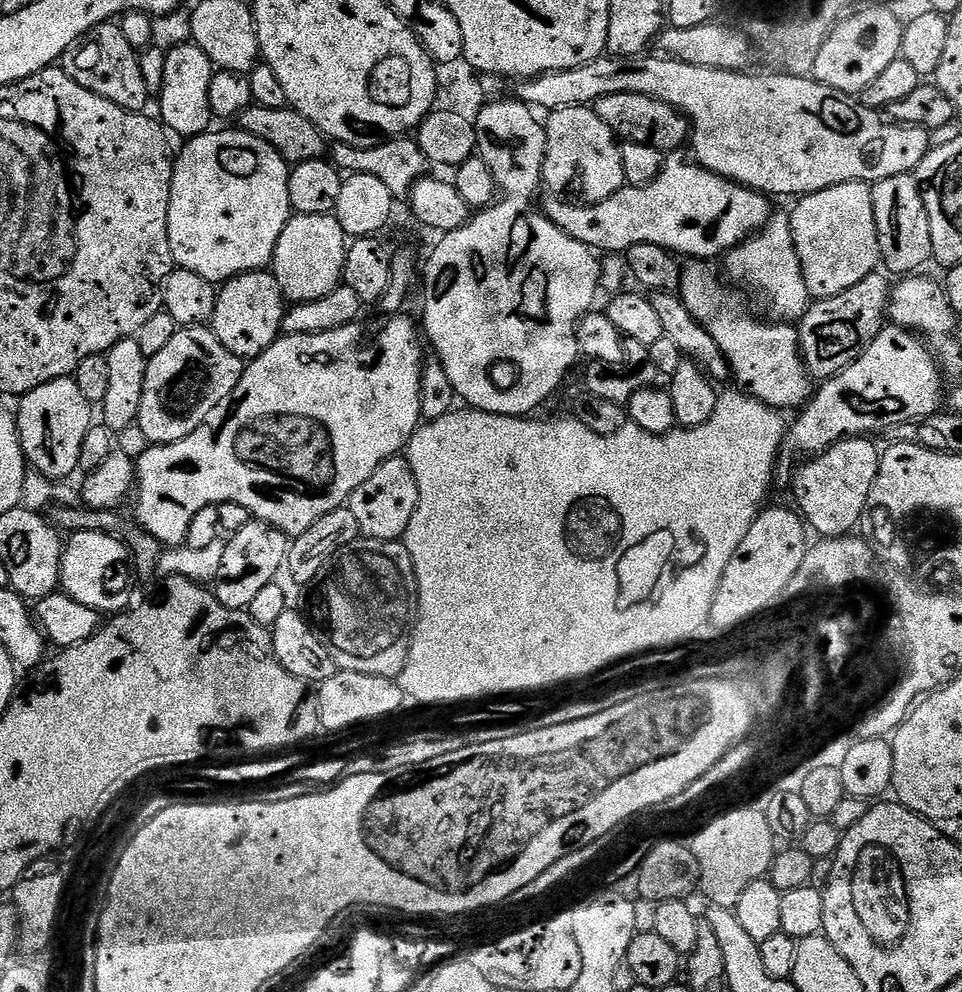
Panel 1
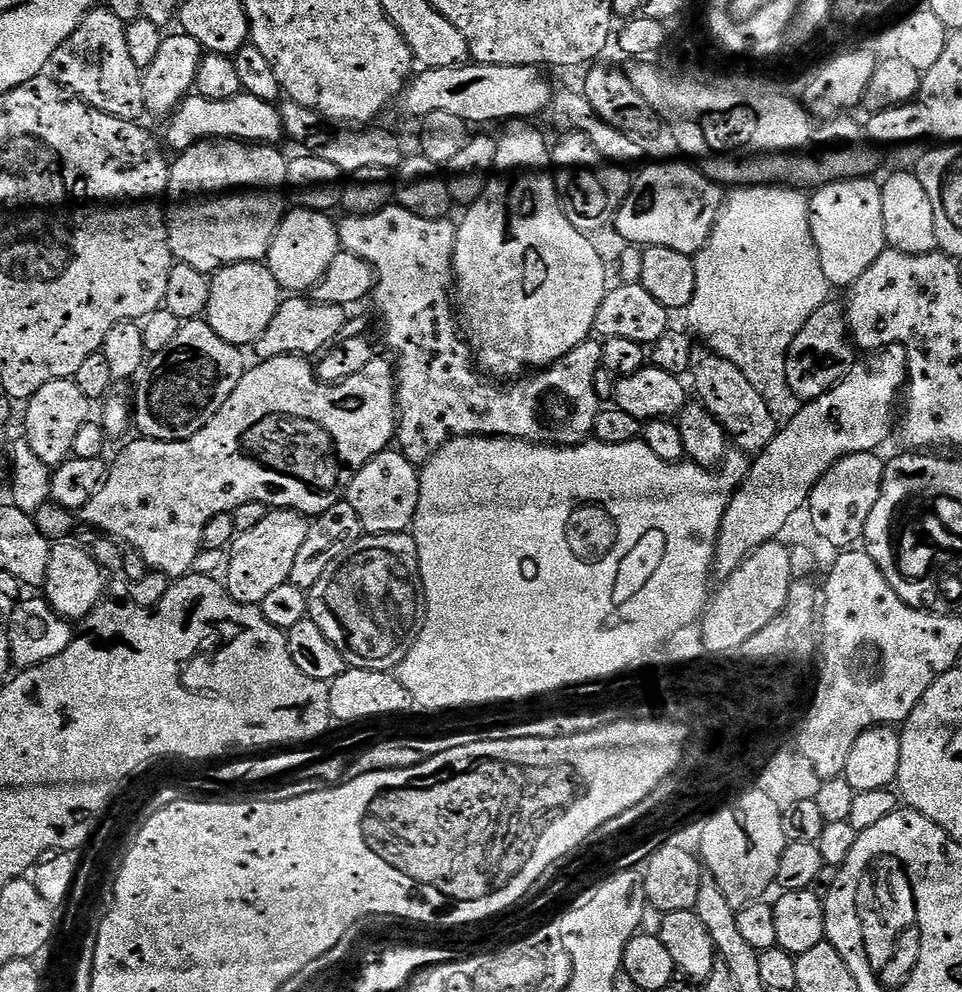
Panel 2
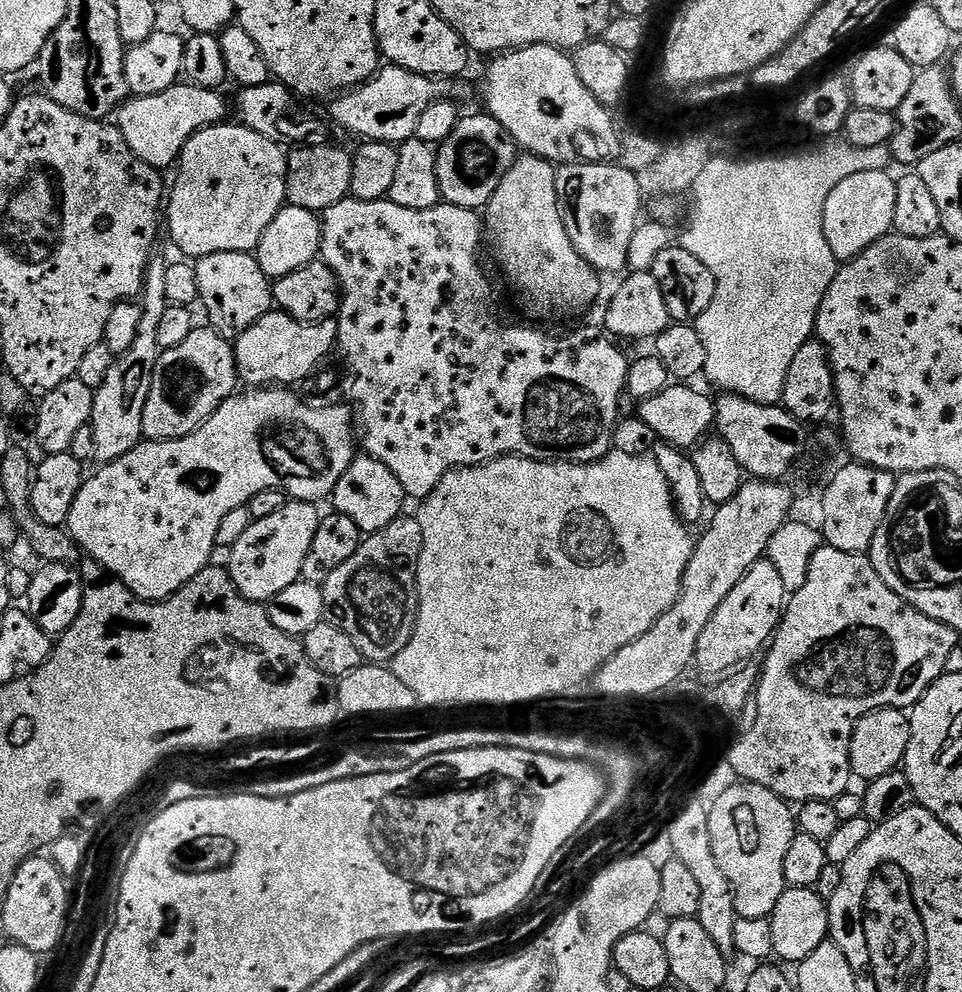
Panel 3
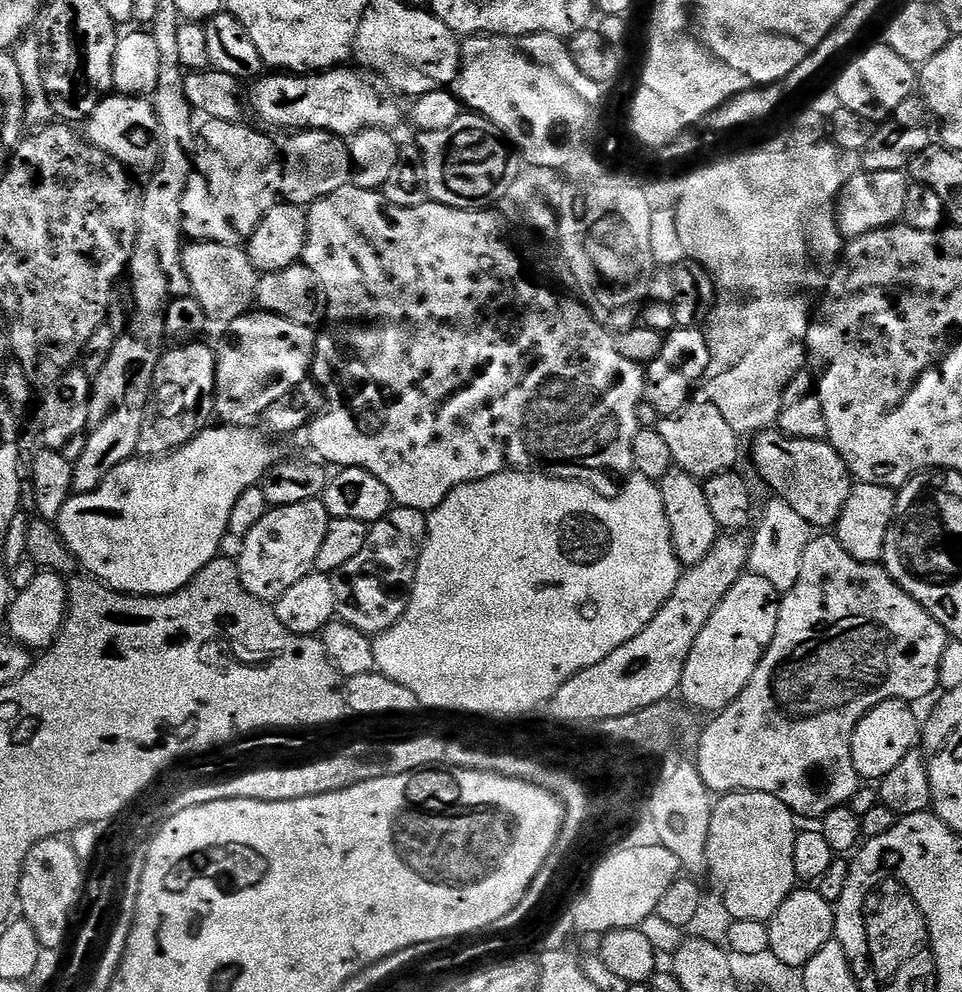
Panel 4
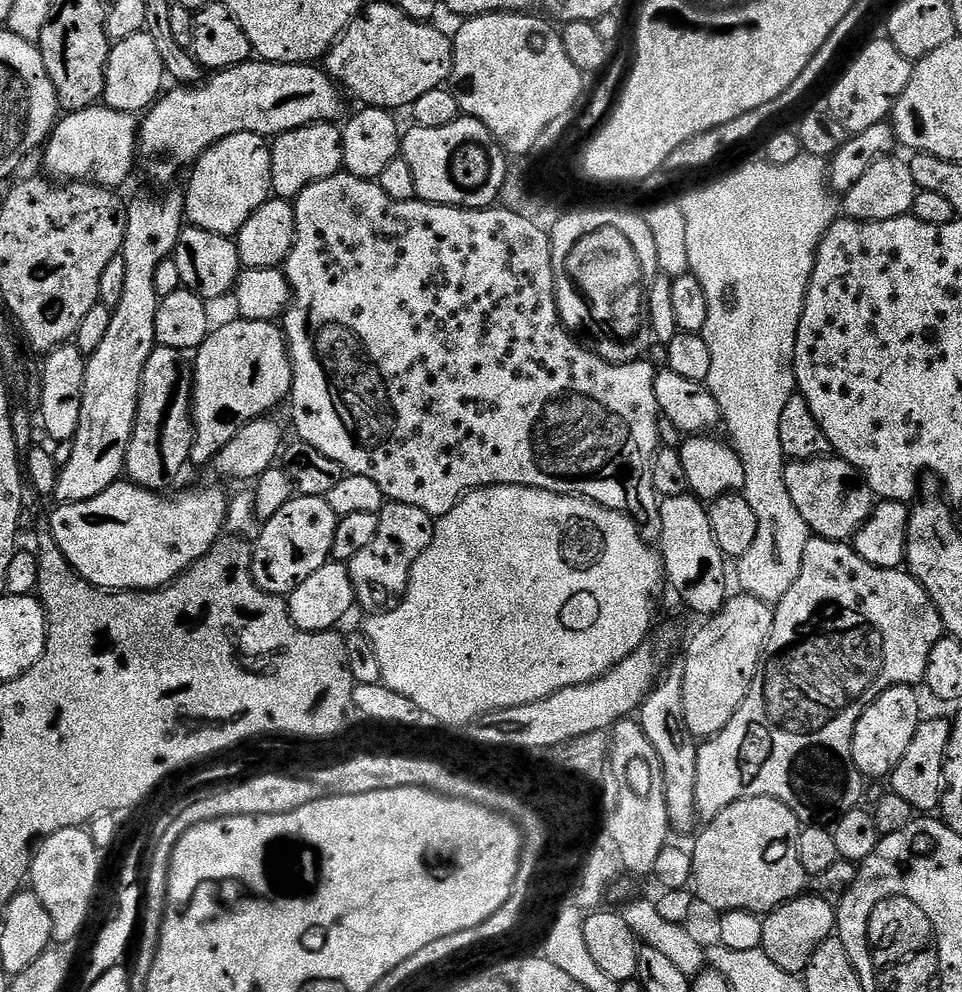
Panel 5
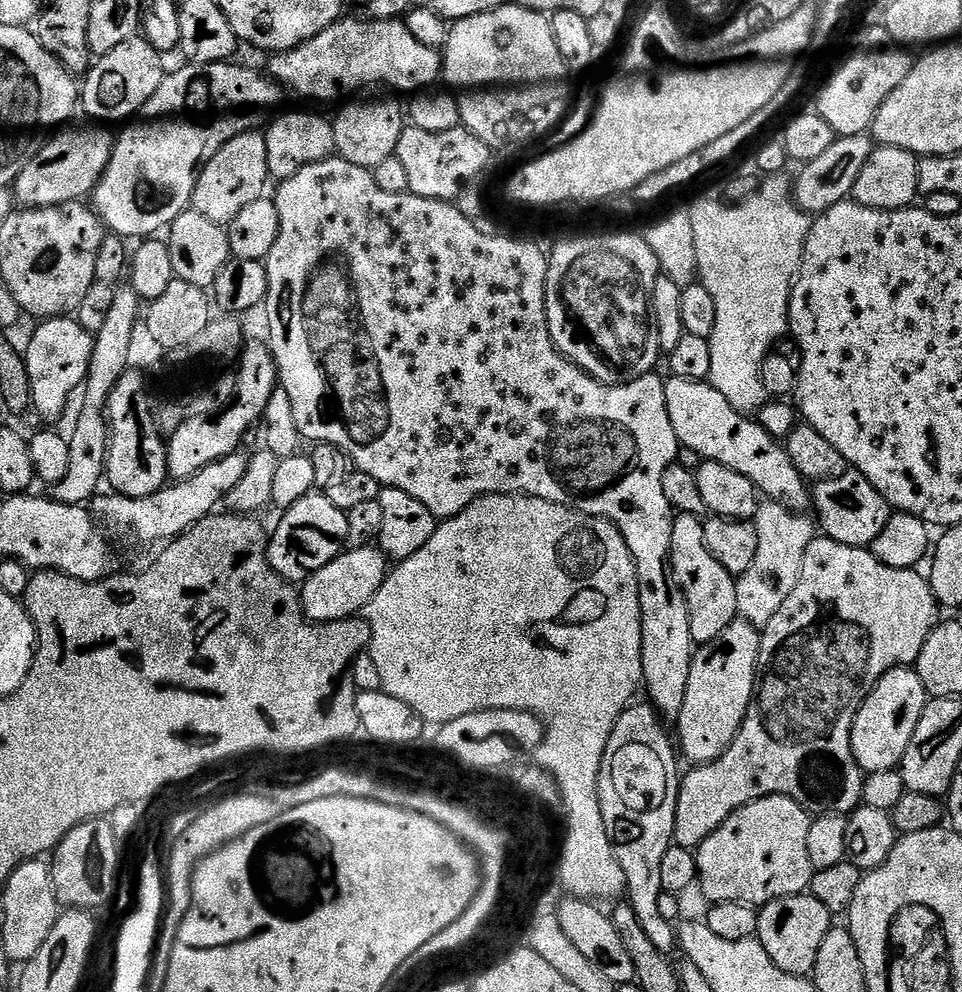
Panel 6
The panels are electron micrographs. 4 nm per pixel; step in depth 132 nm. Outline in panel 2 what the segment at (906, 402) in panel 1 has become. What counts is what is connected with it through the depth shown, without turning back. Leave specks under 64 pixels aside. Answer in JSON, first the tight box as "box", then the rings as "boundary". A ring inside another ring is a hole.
{"box":[714,344,908,578],"boundary":[[[895,344],[889,348],[884,349],[883,352],[878,352],[867,357],[868,360],[865,362],[857,363],[856,367],[853,368],[852,373],[848,375],[845,380],[838,386],[831,389],[817,400],[809,401],[803,405],[804,408],[788,425],[781,427],[777,431],[775,439],[772,440],[770,446],[768,446],[764,451],[755,457],[756,460],[750,467],[747,469],[748,477],[743,481],[739,481],[738,487],[735,492],[731,493],[730,499],[728,501],[728,508],[724,511],[724,521],[720,524],[720,536],[716,539],[716,562],[714,565],[715,571],[717,573],[721,572],[721,577],[727,578],[731,576],[734,570],[738,570],[744,564],[744,557],[748,556],[756,548],[762,547],[764,544],[775,541],[778,530],[781,529],[782,524],[786,521],[786,518],[789,518],[790,514],[794,513],[794,510],[799,510],[803,508],[804,505],[807,505],[810,494],[814,490],[817,482],[840,460],[846,458],[847,456],[853,456],[859,452],[876,452],[880,450],[880,447],[888,440],[888,435],[893,435],[894,432],[894,421],[898,416],[898,408],[896,408],[892,403],[899,401],[901,399],[902,393],[905,391],[907,382],[908,382],[908,351],[904,349],[900,344]]]}

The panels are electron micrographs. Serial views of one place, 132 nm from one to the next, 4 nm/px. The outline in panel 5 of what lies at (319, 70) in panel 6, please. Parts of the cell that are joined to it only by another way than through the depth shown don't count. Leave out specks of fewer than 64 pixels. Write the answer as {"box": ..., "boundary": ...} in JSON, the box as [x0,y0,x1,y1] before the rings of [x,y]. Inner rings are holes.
{"box":[323,3,453,110],"boundary":[[[365,3],[363,10],[350,21],[348,29],[336,39],[328,55],[323,57],[323,71],[327,72],[349,97],[352,95],[354,99],[361,100],[361,105],[389,110],[407,109],[414,102],[418,102],[422,94],[435,88],[443,88],[452,79],[453,41],[449,33],[447,36],[446,33],[439,32],[436,26],[432,22],[410,18],[395,3]]]}

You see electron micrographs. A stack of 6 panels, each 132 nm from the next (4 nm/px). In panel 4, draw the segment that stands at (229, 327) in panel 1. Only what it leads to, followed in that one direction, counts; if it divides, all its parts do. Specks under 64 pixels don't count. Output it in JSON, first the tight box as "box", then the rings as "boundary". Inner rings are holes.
{"box":[182,240,261,326],"boundary":[[[198,240],[189,243],[182,252],[182,272],[187,276],[192,287],[191,295],[202,306],[204,313],[208,315],[209,321],[216,320],[221,326],[227,326],[232,321],[253,311],[256,304],[256,291],[261,273],[250,262],[247,251],[239,244],[219,244],[209,240]]]}

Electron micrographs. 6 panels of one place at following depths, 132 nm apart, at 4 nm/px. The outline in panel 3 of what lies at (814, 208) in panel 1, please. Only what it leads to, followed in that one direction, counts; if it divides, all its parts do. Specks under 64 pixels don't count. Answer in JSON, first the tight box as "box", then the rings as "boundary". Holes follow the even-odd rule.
{"box":[824,170,898,261],"boundary":[[[866,170],[862,174],[850,174],[850,178],[838,182],[838,186],[830,190],[830,198],[826,198],[824,229],[826,242],[830,242],[830,250],[834,250],[837,261],[855,260],[867,248],[893,231],[898,190],[892,174],[888,170]]]}

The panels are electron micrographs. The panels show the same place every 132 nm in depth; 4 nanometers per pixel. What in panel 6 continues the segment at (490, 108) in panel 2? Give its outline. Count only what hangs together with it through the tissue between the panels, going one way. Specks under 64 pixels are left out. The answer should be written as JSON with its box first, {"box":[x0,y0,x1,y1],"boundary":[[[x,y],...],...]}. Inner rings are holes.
{"box":[90,63,286,238],"boundary":[[[185,63],[184,68],[177,72],[169,71],[158,90],[154,90],[152,97],[140,109],[139,119],[129,123],[125,127],[129,128],[120,137],[115,137],[112,161],[108,163],[104,177],[96,183],[96,190],[90,197],[91,207],[96,209],[97,216],[109,233],[125,238],[152,238],[171,228],[178,214],[189,211],[194,186],[198,186],[200,172],[210,158],[214,158],[214,154],[218,154],[226,142],[244,132],[259,129],[260,108],[281,107],[280,99],[286,96],[286,92],[271,75],[259,76],[254,69],[243,68],[236,63]]]}

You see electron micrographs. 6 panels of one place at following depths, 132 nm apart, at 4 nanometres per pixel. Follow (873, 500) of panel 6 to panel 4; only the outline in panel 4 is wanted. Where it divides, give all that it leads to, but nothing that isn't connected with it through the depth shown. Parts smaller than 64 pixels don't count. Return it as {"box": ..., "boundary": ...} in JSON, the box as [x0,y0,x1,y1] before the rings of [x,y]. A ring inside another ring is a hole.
{"box":[752,430,854,529],"boundary":[[[779,430],[757,432],[753,440],[756,440],[752,444],[756,472],[776,491],[775,495],[799,517],[806,518],[813,529],[831,529],[854,487],[852,473],[831,444],[827,440],[795,440]]]}

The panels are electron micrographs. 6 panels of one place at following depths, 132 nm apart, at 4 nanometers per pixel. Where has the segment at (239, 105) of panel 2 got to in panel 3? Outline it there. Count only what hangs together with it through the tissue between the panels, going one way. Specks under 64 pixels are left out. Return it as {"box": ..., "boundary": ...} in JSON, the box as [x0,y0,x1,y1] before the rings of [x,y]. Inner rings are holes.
{"box":[114,82,230,170],"boundary":[[[177,82],[170,90],[162,90],[162,94],[132,96],[125,100],[115,113],[114,123],[139,160],[154,169],[165,170],[179,161],[186,142],[190,142],[194,134],[229,119],[230,100],[224,94],[215,88]]]}

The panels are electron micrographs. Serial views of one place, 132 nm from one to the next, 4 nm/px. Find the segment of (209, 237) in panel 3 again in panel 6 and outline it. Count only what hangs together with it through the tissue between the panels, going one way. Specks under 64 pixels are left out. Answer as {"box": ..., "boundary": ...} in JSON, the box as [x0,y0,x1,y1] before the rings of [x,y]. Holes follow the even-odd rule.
{"box":[191,131,270,224],"boundary":[[[259,131],[244,132],[238,138],[226,142],[214,158],[200,172],[198,186],[194,186],[191,207],[198,213],[210,218],[210,222],[232,224],[250,202],[265,195],[264,187],[270,184],[266,166],[266,142]]]}

